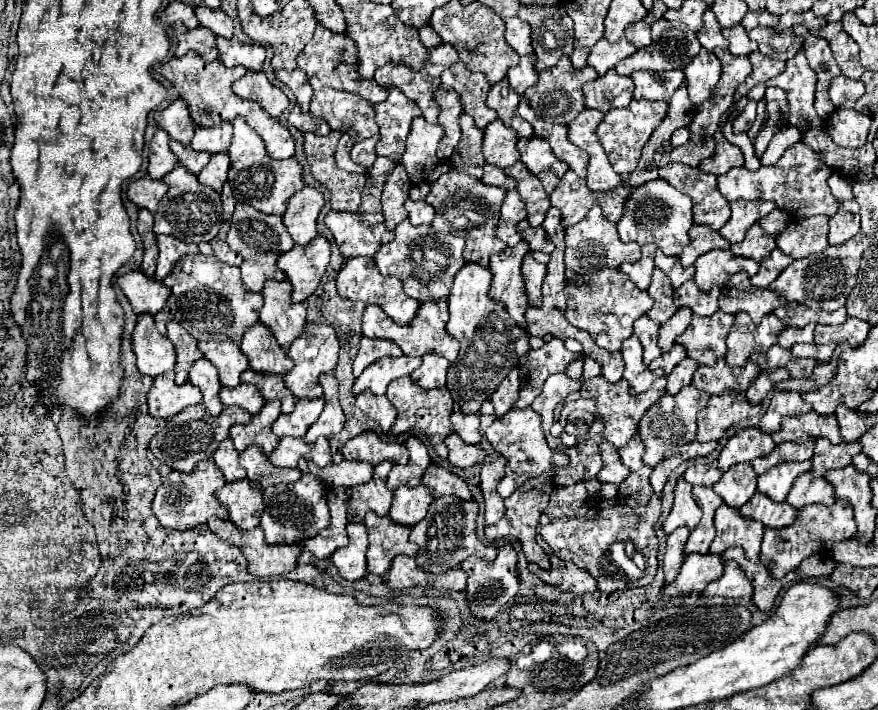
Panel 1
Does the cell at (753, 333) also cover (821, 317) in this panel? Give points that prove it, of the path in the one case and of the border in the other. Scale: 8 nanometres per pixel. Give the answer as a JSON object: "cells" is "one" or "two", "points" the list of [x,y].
{"cells":"two","points":[[773,313],[777,318],[779,318],[781,322],[783,322],[783,324],[786,327]]}

